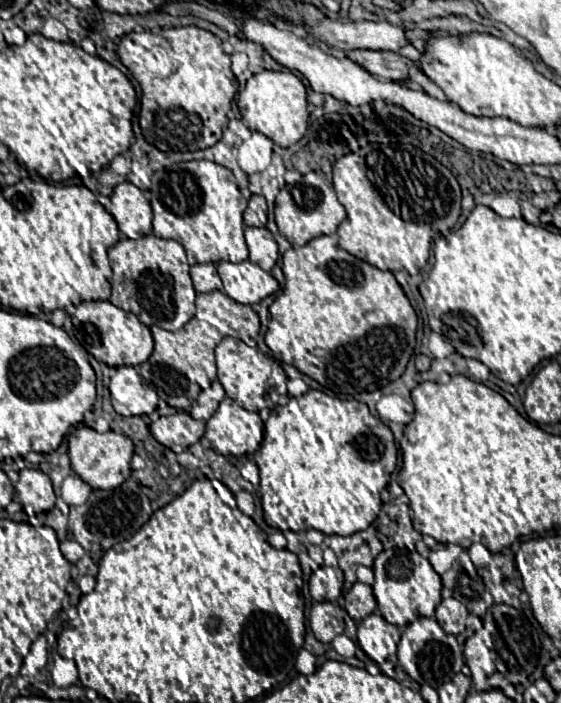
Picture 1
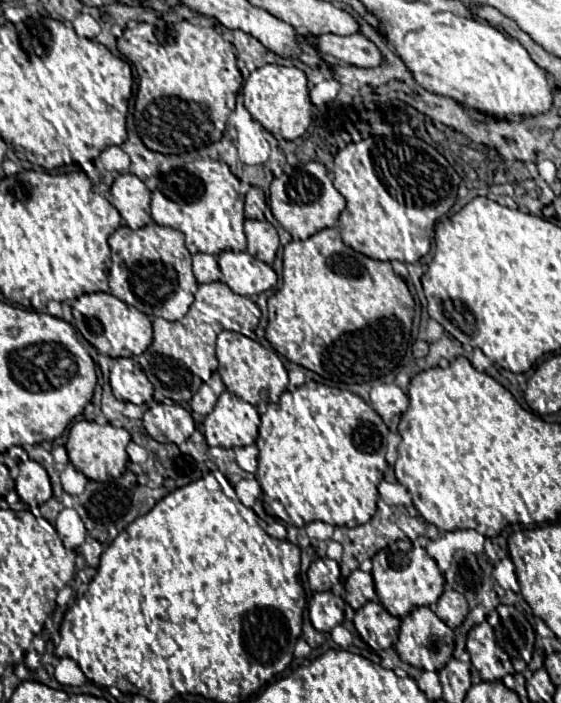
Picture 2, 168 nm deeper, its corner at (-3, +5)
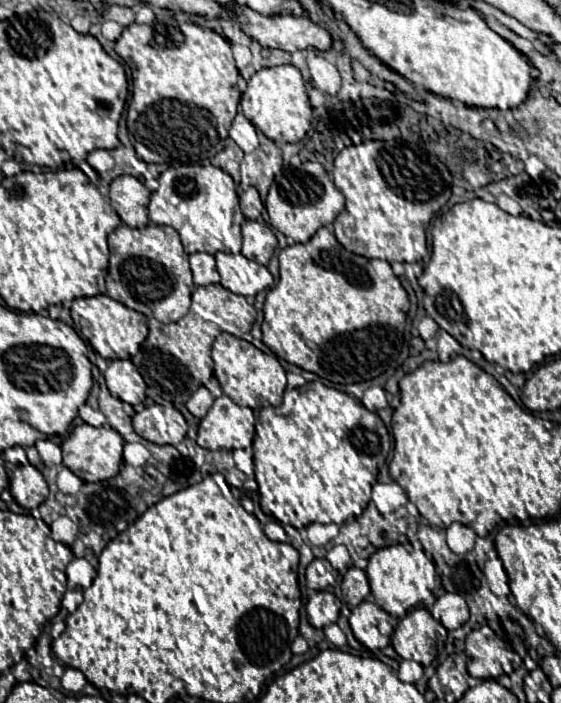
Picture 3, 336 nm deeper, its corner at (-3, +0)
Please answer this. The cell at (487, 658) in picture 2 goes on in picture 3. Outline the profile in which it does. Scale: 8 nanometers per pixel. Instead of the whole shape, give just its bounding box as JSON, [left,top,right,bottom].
[465,626,517,680]

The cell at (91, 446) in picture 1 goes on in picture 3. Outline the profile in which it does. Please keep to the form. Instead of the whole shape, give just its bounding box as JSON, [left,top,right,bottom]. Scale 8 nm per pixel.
[61,424,125,482]

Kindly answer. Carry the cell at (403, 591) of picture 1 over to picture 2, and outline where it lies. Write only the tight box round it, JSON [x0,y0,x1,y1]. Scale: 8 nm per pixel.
[373,539,443,617]

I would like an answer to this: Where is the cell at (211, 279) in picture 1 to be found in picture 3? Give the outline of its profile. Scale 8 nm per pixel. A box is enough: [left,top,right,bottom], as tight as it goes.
[191,254,219,286]

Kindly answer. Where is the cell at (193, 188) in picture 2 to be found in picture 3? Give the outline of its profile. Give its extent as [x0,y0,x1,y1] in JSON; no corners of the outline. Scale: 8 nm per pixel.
[149,166,243,254]

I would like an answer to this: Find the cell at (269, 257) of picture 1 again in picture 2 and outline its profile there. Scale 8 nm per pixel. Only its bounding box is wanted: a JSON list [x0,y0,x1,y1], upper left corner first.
[245,219,279,265]

